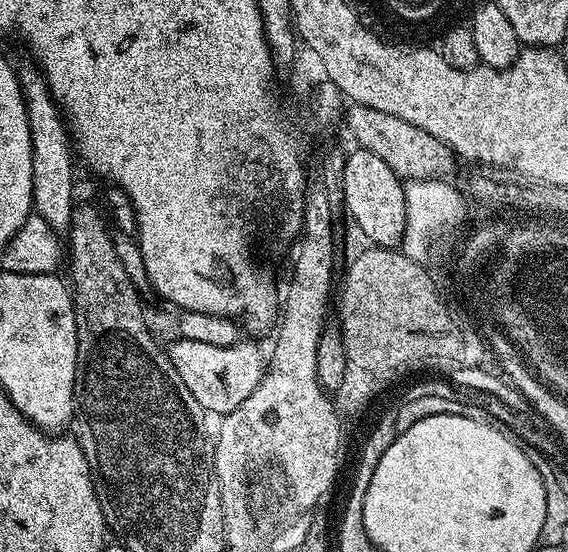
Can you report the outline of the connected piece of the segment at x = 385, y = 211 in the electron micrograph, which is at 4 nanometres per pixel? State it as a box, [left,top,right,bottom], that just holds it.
[343,149,405,248]

